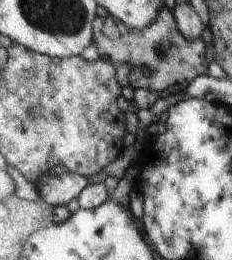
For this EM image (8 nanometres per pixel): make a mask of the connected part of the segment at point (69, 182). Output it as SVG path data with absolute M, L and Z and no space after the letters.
M63 172L54 176L41 176L35 182L40 197L48 204L67 206L68 202L77 199L79 193L89 184L89 180L81 175Z

